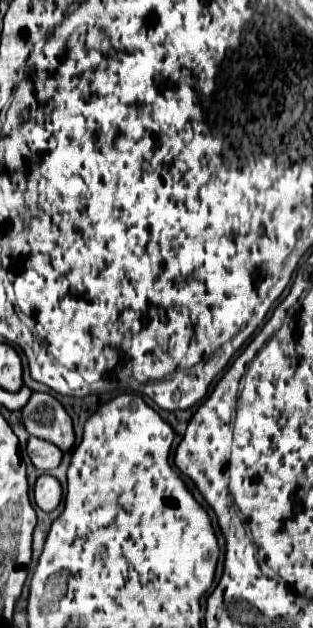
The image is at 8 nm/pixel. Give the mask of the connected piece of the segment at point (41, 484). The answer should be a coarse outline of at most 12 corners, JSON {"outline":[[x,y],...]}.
{"outline":[[42,474],[34,484],[34,502],[44,512],[62,500],[62,486]]}

